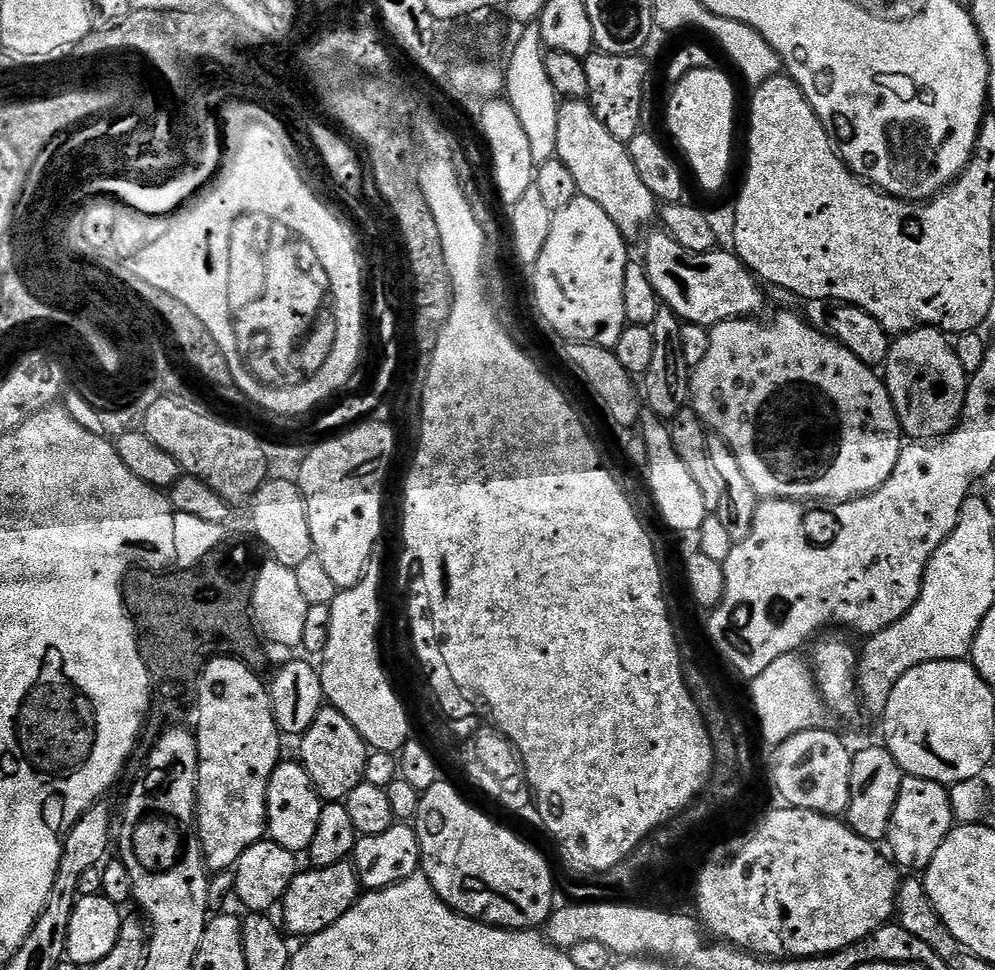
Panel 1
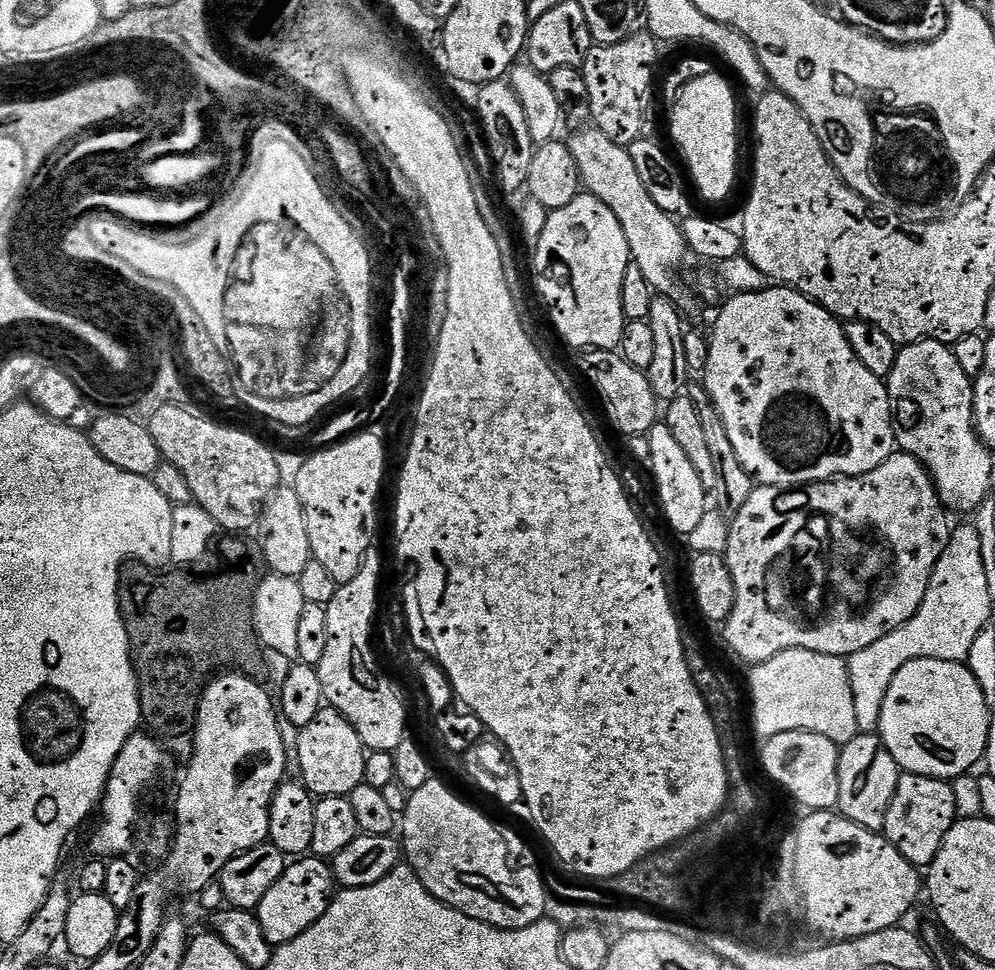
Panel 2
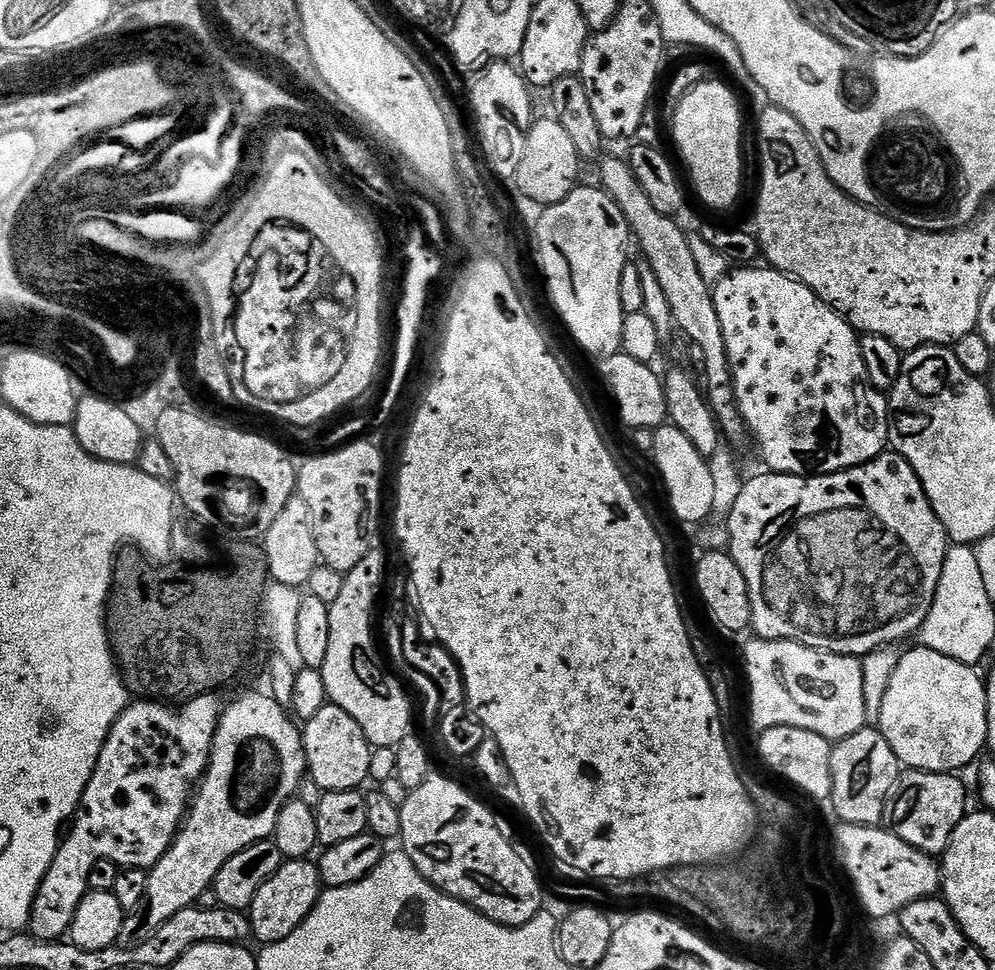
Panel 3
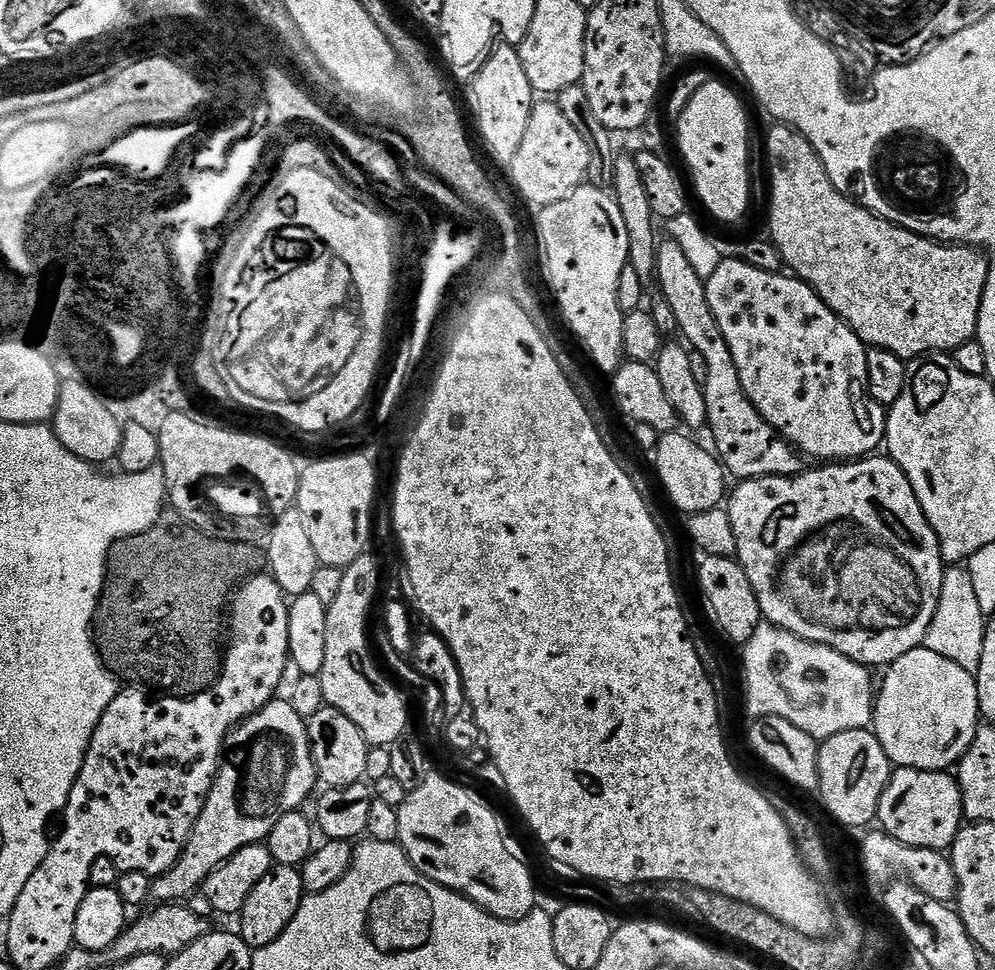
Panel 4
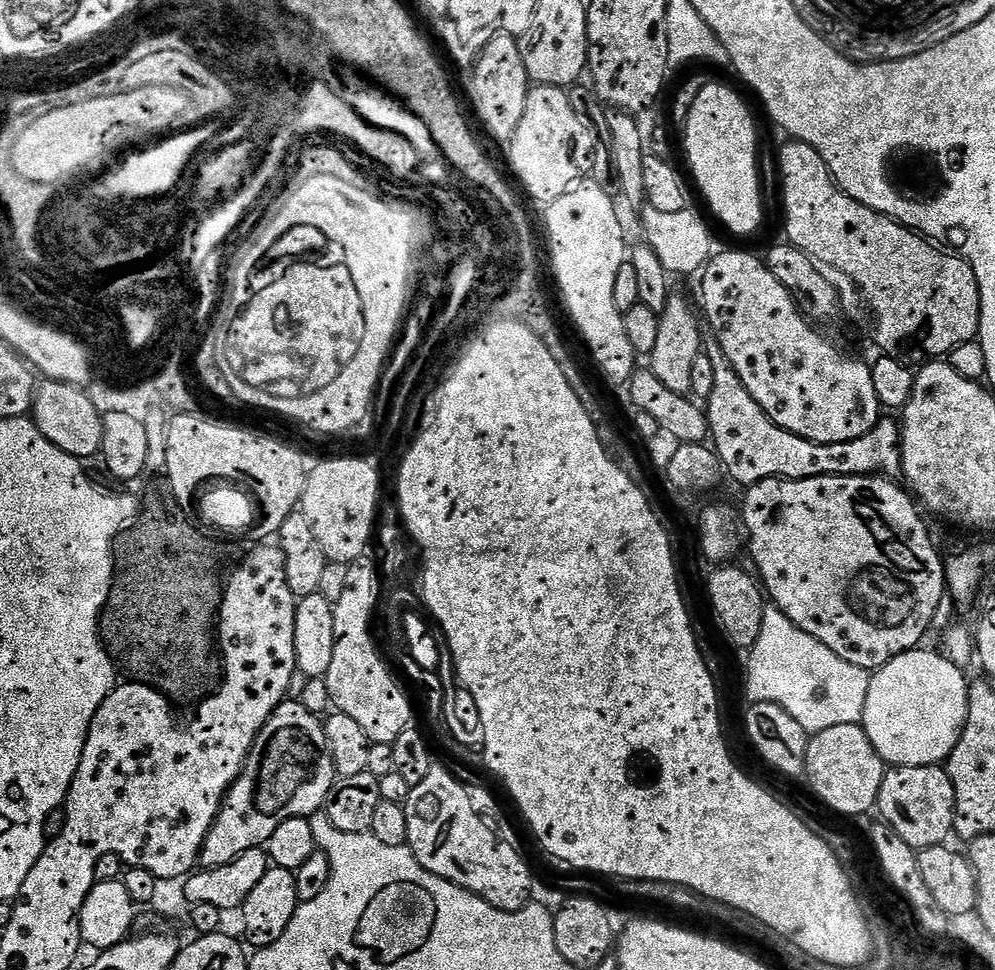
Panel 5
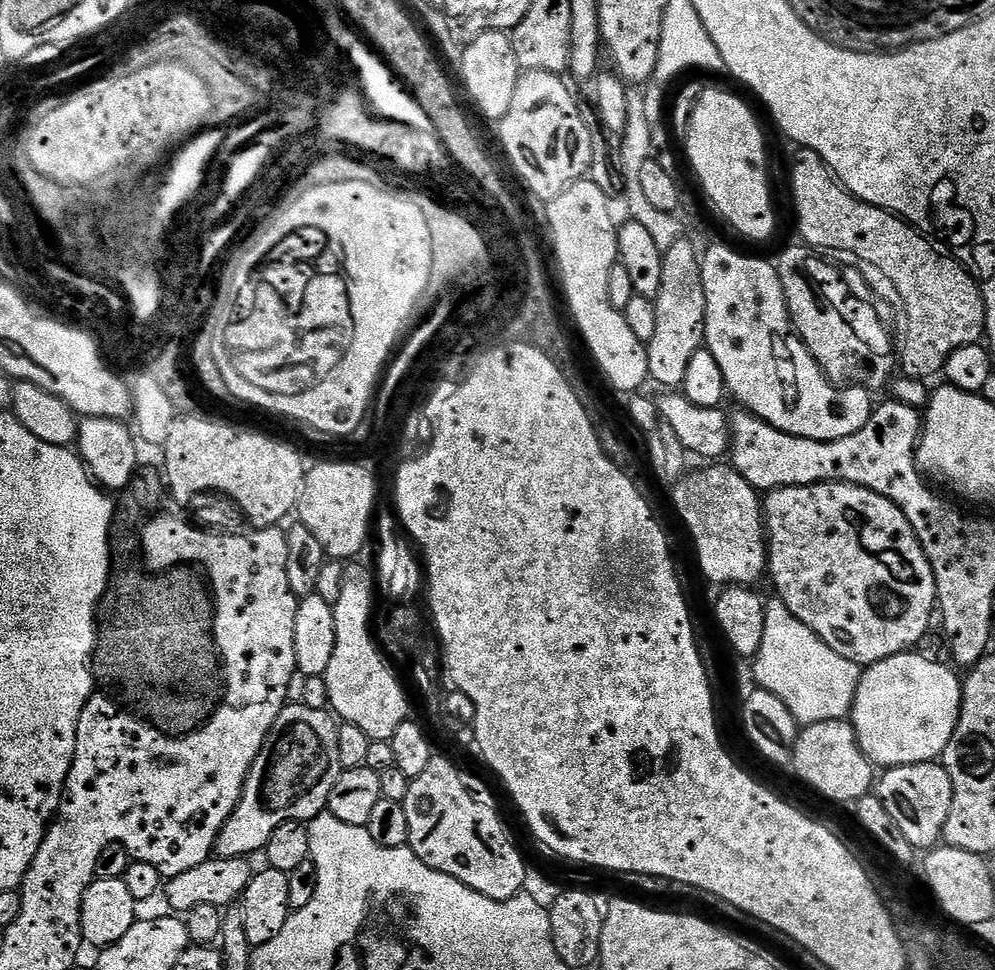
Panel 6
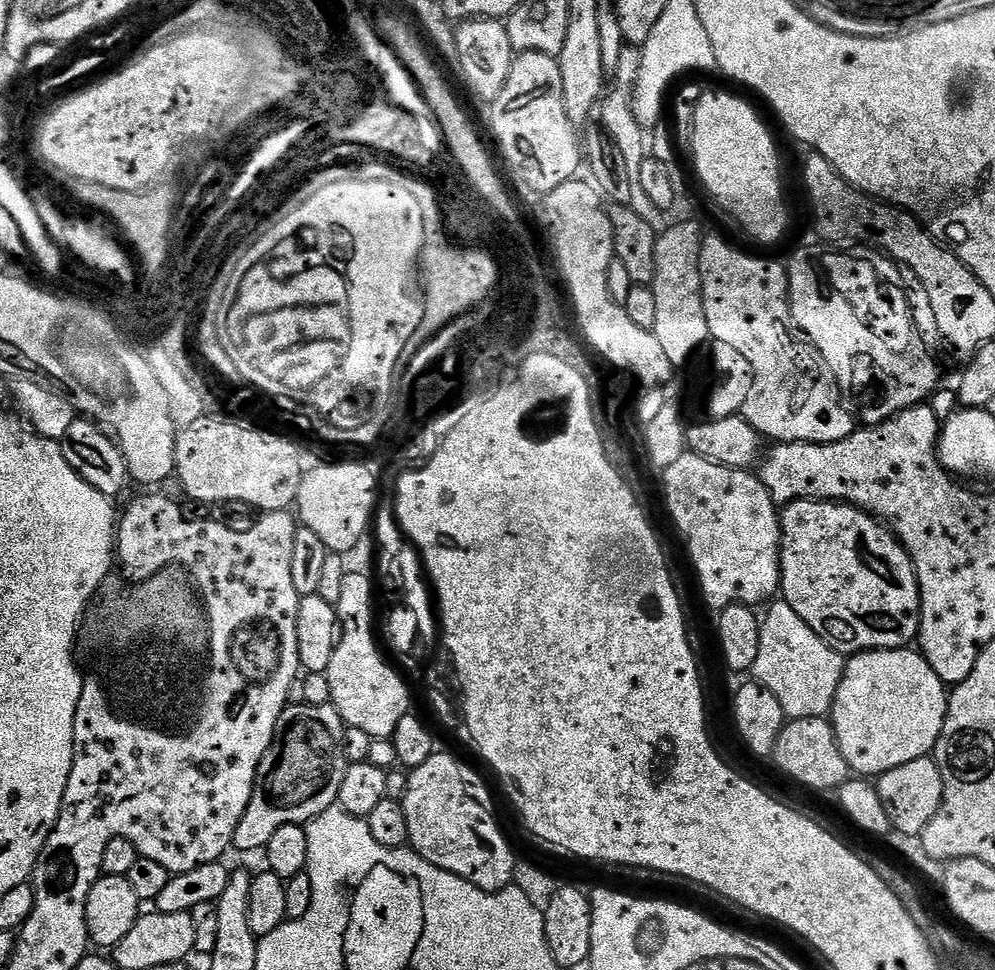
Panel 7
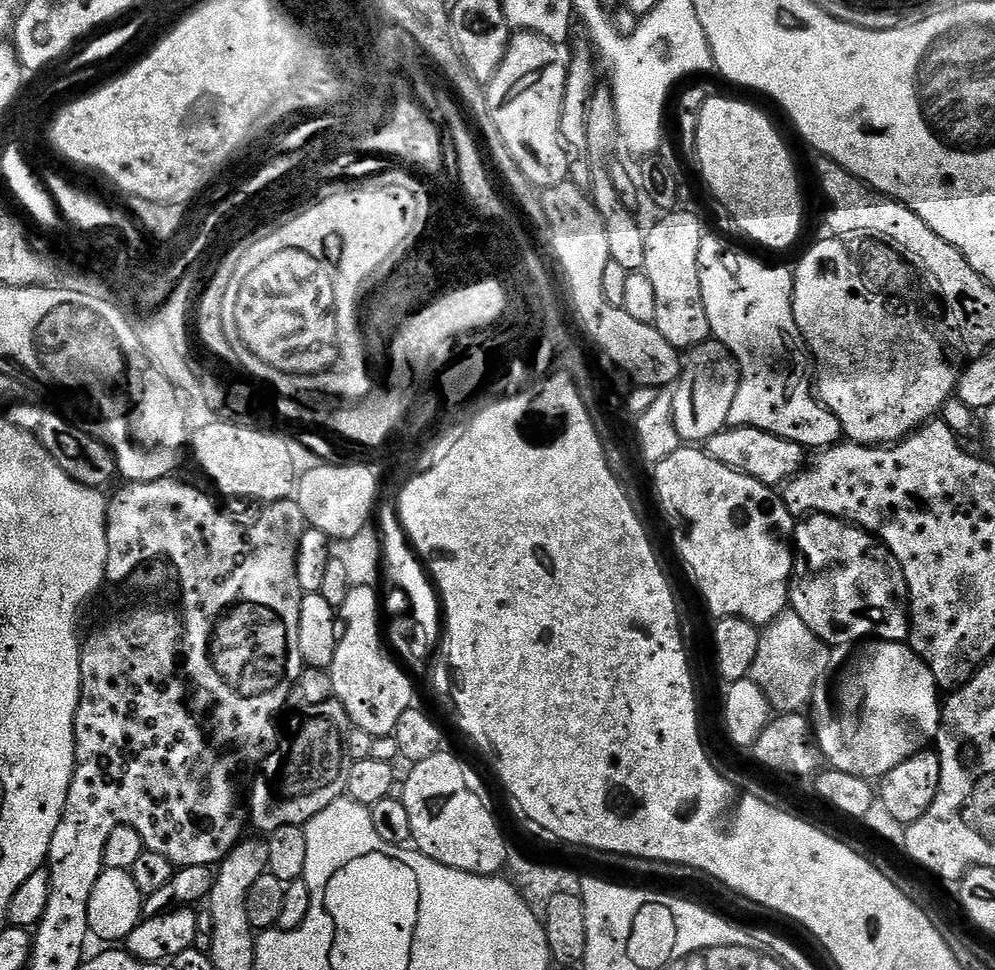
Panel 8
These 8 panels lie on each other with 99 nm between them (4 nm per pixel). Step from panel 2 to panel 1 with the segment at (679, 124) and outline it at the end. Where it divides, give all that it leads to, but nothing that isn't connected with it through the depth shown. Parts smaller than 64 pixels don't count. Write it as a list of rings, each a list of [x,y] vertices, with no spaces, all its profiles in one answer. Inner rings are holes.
[[[705,66],[703,68],[695,68],[693,72],[686,72],[681,75],[680,79],[675,81],[674,87],[676,88],[672,92],[672,97],[668,100],[668,128],[672,131],[672,136],[676,139],[676,144],[678,147],[684,151],[684,156],[688,159],[687,167],[690,169],[692,167],[692,172],[696,175],[696,180],[705,188],[708,192],[716,192],[724,183],[728,180],[728,171],[732,168],[732,127],[736,124],[736,88],[732,85],[732,80],[724,72],[719,72],[716,68],[711,68],[711,66]]]

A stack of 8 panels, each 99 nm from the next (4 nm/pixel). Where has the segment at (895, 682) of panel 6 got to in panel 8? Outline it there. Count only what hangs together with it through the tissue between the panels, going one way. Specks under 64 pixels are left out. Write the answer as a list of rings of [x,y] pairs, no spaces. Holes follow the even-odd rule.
[[[868,642],[860,650],[841,676],[829,684],[817,684],[810,719],[821,757],[831,767],[855,776],[882,778],[898,762],[906,762],[935,741],[942,696],[934,674],[907,643]]]

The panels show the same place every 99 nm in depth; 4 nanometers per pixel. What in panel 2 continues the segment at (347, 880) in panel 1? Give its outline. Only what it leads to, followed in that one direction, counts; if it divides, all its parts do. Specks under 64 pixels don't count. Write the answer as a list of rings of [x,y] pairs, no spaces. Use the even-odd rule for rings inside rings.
[[[311,854],[293,859],[285,867],[282,878],[278,878],[274,886],[270,886],[270,894],[266,894],[266,898],[262,898],[260,905],[254,909],[258,922],[262,922],[266,940],[279,946],[310,930],[310,926],[314,926],[314,922],[318,922],[318,918],[326,914],[337,888],[332,865],[327,859]]]

